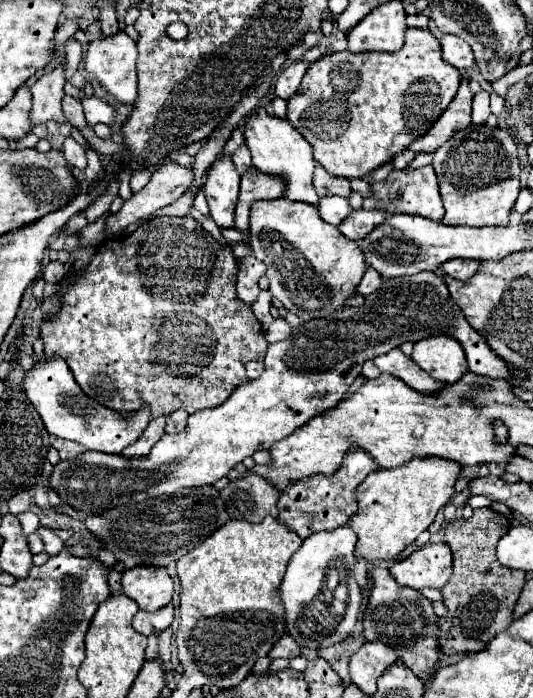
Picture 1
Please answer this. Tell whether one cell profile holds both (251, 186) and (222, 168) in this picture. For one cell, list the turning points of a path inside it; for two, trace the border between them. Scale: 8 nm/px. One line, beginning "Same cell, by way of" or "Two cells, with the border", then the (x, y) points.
Two cells, with the border (235, 229), (235, 209), (237, 208), (237, 201), (239, 198), (241, 175)

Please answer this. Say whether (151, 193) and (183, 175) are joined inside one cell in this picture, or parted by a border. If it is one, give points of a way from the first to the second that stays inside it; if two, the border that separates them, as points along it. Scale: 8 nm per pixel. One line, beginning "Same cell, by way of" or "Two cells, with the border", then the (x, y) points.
Same cell, by way of (167, 184)

